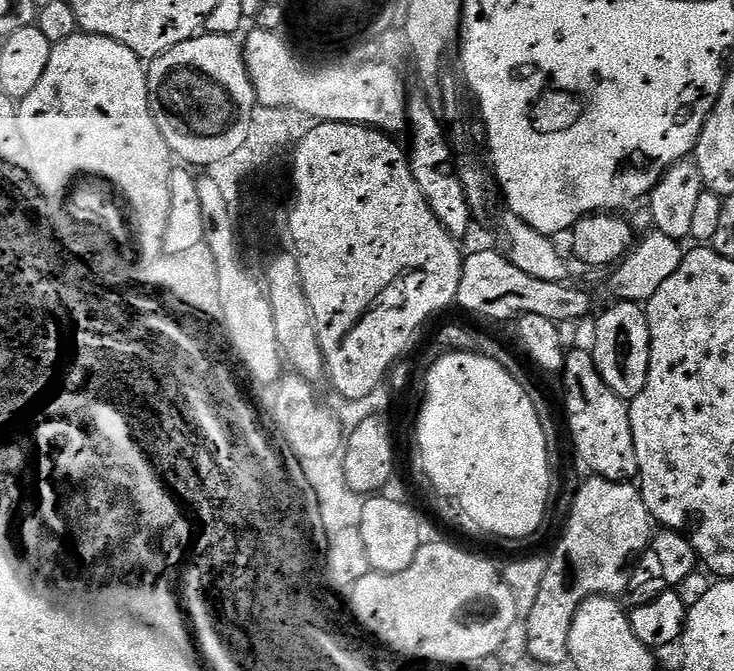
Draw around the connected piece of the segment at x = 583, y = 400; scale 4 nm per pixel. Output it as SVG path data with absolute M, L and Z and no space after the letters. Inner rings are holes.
M569 349L565 353L562 377L566 392L566 410L570 418L570 432L579 458L598 475L608 481L633 481L638 475L637 455L634 454L633 431L630 428L629 403L614 394L598 374L589 349Z

